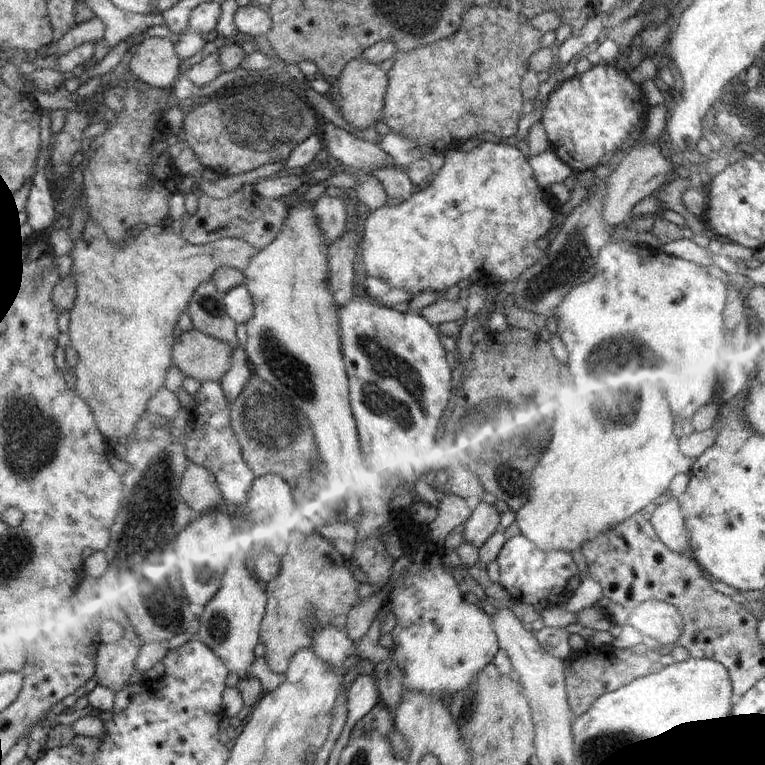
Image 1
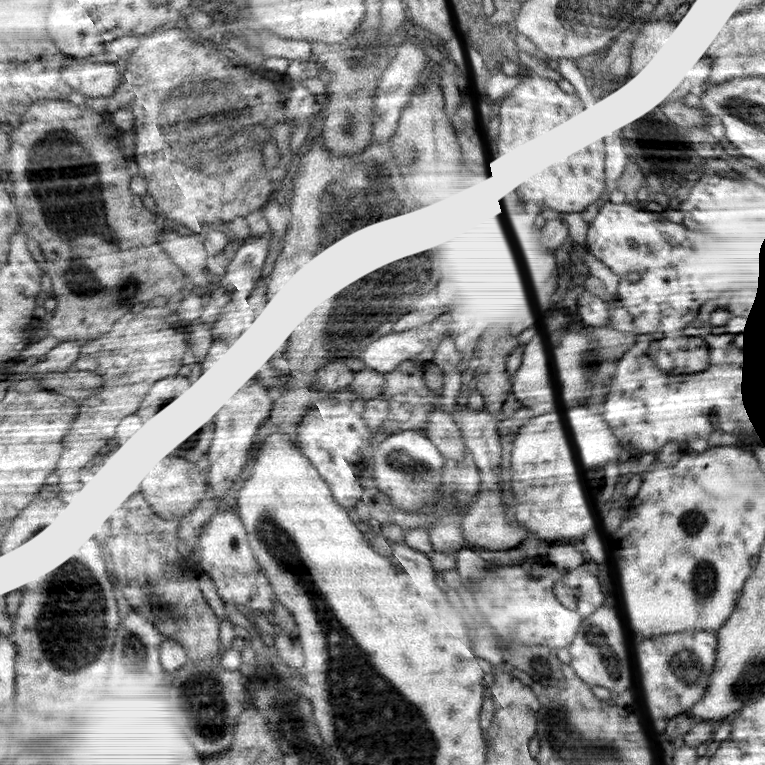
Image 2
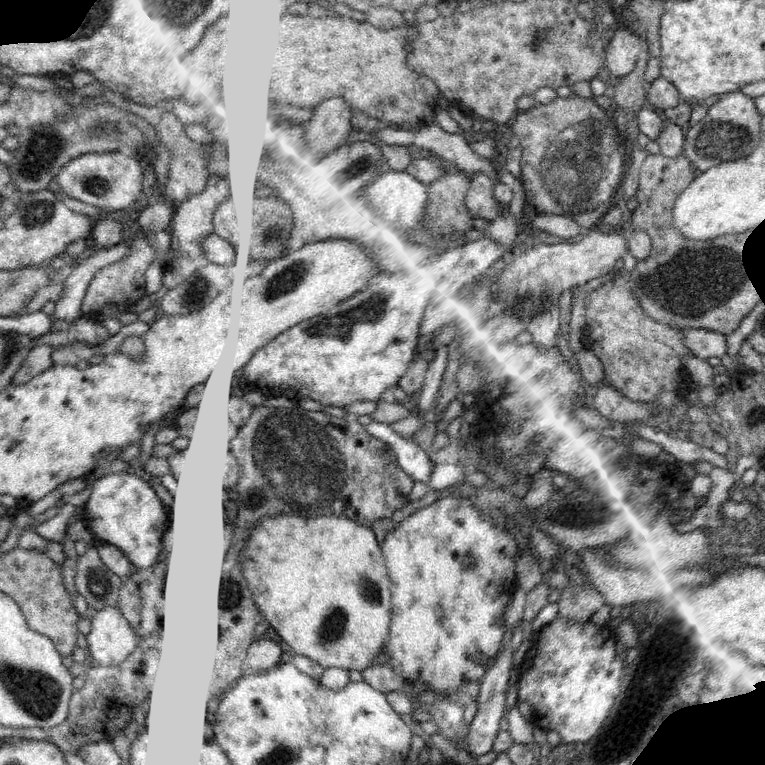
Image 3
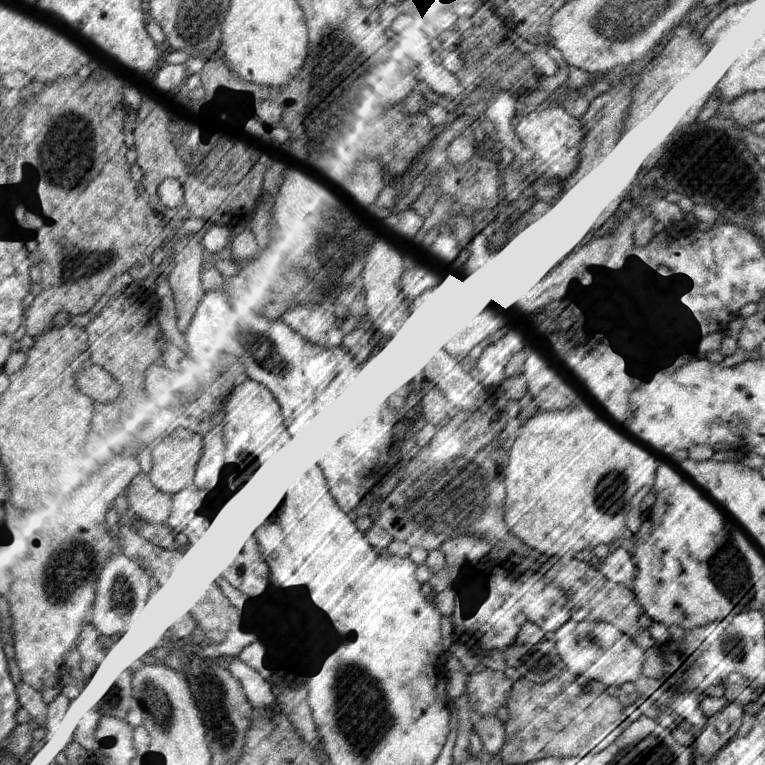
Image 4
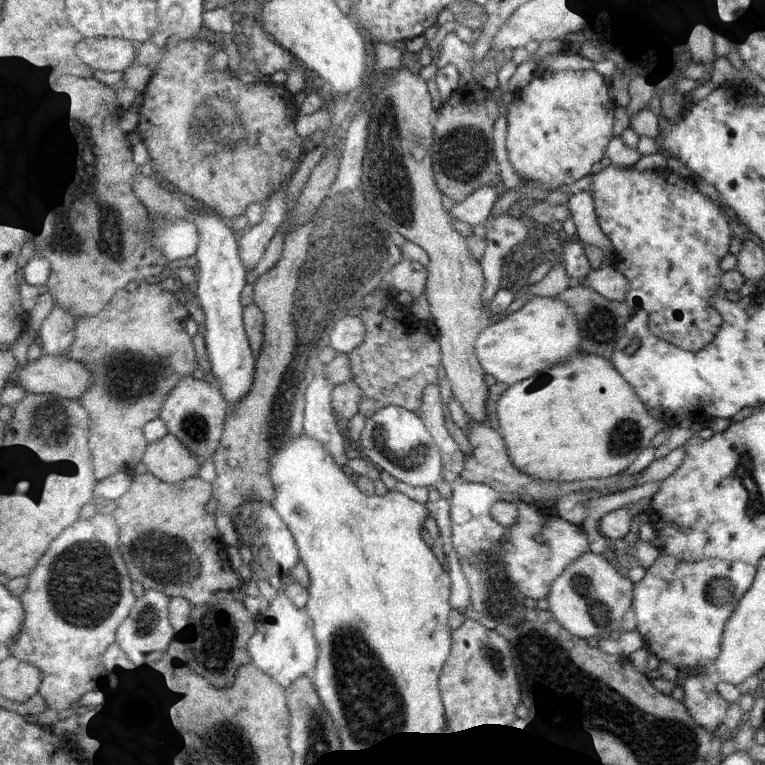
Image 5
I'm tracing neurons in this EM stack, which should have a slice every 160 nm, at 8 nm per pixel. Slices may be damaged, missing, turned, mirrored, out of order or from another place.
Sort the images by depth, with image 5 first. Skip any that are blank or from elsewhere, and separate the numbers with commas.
5, 2, 4, 3, 1

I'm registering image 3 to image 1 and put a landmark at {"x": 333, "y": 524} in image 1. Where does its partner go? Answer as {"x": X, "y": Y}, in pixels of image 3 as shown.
{"x": 165, "y": 300}

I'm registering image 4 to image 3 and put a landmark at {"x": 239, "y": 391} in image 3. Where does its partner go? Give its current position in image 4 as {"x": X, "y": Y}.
{"x": 366, "y": 535}

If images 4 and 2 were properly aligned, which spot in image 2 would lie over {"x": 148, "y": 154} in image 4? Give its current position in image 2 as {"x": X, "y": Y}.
{"x": 157, "y": 187}

